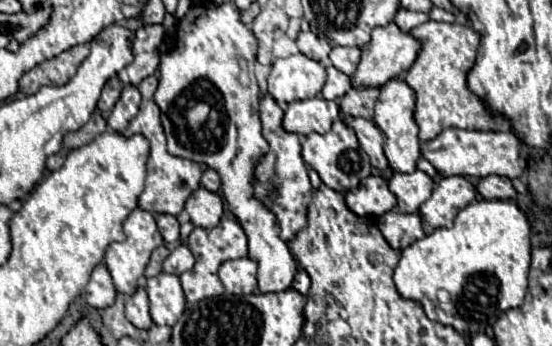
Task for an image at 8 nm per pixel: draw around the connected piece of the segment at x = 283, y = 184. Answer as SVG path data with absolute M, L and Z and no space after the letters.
M270 95L260 99L260 115L262 115L262 127L264 137L270 145L268 155L264 155L256 167L256 197L272 209L280 221L282 233L280 237L284 241L292 241L308 223L308 205L312 201L312 185L308 179L308 169L300 155L300 141L294 133L284 133L280 129L280 121L284 117L284 111L272 101Z

